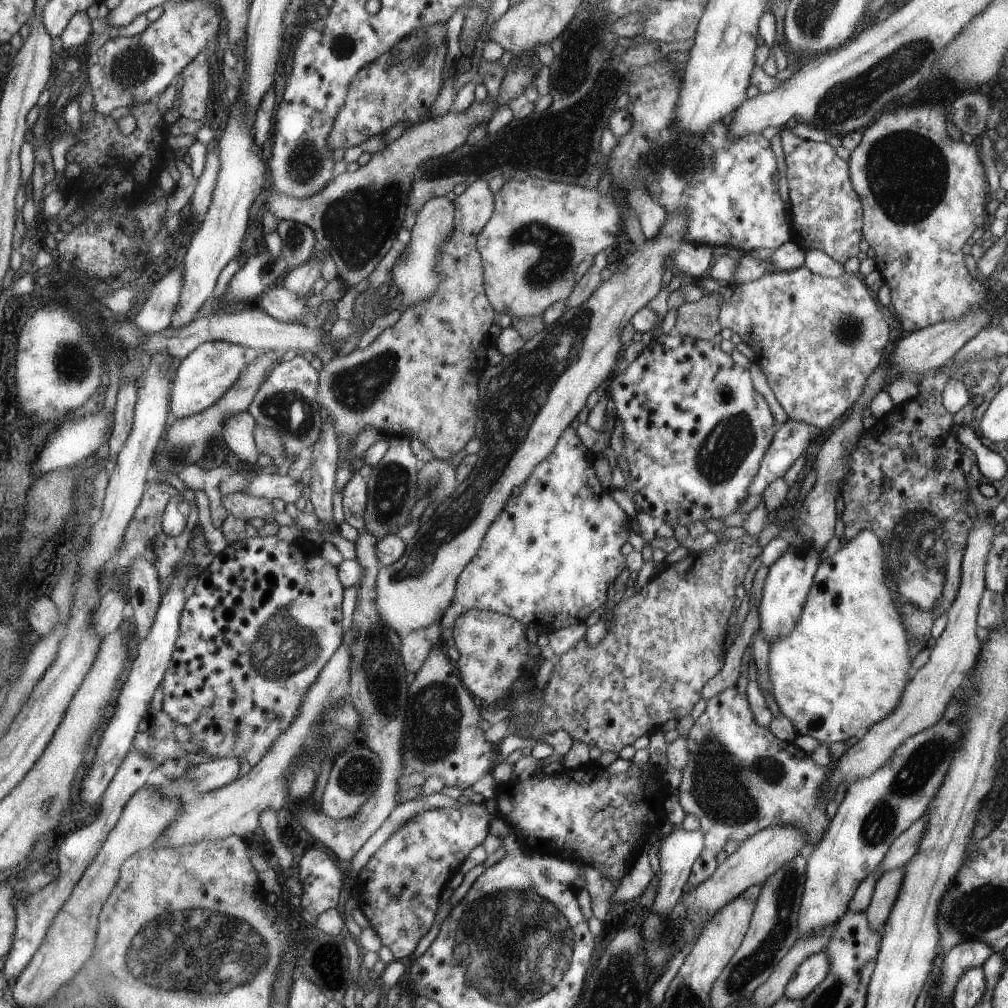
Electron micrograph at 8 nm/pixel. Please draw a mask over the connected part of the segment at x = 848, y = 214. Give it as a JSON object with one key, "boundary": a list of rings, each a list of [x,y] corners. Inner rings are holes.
{"boundary":[[[791,124],[781,128],[780,142],[786,164],[788,200],[791,215],[791,240],[803,249],[817,249],[843,264],[853,256],[855,246],[862,239],[862,204],[849,180],[848,162],[835,153],[825,142],[799,138],[790,132]]]}

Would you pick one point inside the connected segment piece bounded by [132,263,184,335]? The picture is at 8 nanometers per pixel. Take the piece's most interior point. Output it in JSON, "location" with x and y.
{"location":[155,313]}

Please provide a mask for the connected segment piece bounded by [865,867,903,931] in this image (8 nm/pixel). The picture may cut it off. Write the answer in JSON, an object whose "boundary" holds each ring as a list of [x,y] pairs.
{"boundary":[[[899,867],[884,873],[875,884],[870,903],[865,910],[871,931],[879,931],[883,926],[889,909],[897,896],[902,876],[903,867]]]}

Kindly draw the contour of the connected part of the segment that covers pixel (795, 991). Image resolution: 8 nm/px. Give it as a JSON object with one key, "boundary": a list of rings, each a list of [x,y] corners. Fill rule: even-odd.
{"boundary":[[[825,951],[809,955],[789,977],[784,986],[784,994],[788,999],[803,999],[817,986],[828,971],[828,960]]]}

